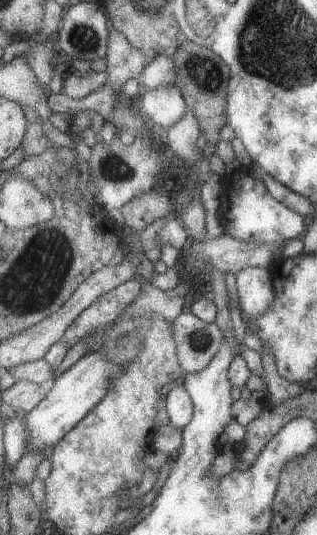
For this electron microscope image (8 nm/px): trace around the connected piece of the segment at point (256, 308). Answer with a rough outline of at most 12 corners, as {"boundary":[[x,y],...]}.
{"boundary":[[258,267],[234,273],[244,321],[275,301],[271,274]]}

